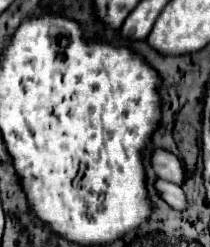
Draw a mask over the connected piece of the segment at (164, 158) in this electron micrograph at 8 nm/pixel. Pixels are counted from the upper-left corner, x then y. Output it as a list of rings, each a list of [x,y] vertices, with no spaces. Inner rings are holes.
[[[154,150],[154,154],[152,154],[152,166],[154,166],[158,178],[168,180],[168,182],[178,184],[178,186],[184,184],[186,170],[184,170],[182,162],[180,162],[172,152],[166,152],[166,150]]]

